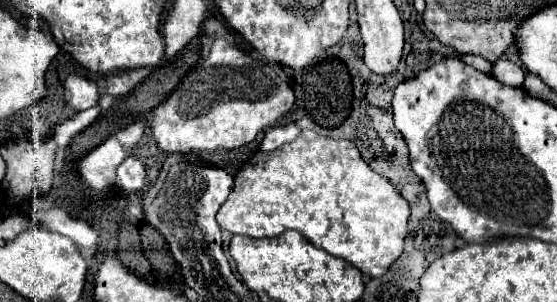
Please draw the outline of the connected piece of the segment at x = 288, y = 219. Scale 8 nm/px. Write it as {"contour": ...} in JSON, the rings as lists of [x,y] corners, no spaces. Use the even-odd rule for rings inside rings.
{"contour":[[[303,131],[293,143],[269,153],[251,157],[235,175],[231,195],[217,213],[217,223],[239,235],[249,237],[277,237],[287,229],[295,229],[305,235],[315,247],[349,261],[359,267],[363,275],[381,277],[387,273],[393,261],[403,253],[403,241],[409,233],[409,205],[399,191],[375,173],[363,159],[351,141],[335,141],[321,137],[315,131]]]}

